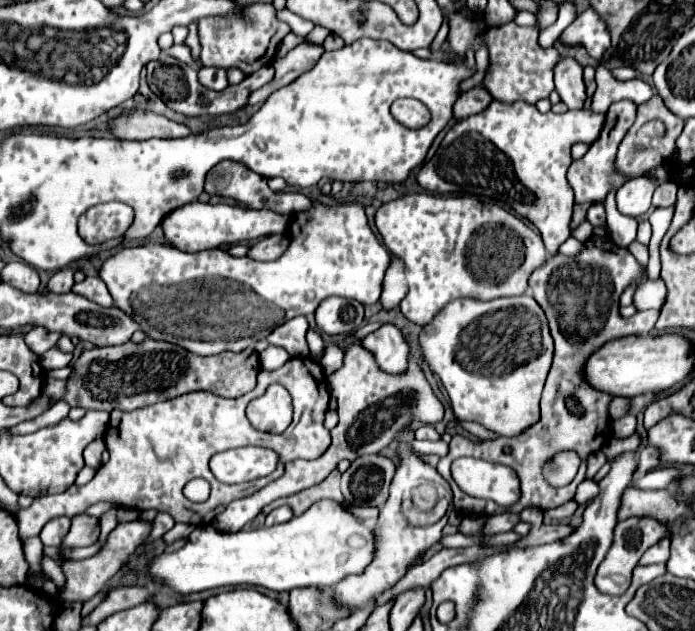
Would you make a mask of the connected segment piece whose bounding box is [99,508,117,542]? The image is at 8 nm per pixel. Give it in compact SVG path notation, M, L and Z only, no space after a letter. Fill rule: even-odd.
M111 508L109 512L105 512L105 514L99 518L99 522L101 522L101 526L103 526L103 530L101 530L101 542L105 542L107 534L117 526L117 512L115 512L115 508Z

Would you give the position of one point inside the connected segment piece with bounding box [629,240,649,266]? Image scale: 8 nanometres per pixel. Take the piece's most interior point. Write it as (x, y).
(636, 248)

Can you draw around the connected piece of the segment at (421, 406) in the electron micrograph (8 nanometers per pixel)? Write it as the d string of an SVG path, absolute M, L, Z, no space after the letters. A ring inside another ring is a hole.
M355 340L345 348L343 366L327 376L327 386L331 396L337 398L337 412L339 412L339 424L331 430L333 444L327 448L327 452L315 460L293 460L285 464L285 472L281 478L273 480L253 496L233 500L219 516L213 520L213 526L219 532L239 532L247 522L251 522L263 506L269 502L297 494L305 488L311 488L319 482L323 482L337 464L347 458L355 460L357 456L365 454L377 454L387 444L391 444L397 438L397 432L401 428L411 424L437 424L443 418L443 404L435 396L433 388L429 386L421 364L413 360L409 354L409 368L407 372L401 372L401 376L387 376L387 372L381 372L377 368L377 360L373 360L373 352L365 352L361 348L361 342Z

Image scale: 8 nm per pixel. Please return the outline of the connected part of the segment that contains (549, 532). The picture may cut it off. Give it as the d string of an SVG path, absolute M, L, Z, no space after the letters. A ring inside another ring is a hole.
M525 508L521 512L521 518L525 522L533 524L531 532L523 540L517 542L517 546L521 546L521 548L525 548L525 546L539 546L539 544L555 542L555 540L563 540L565 536L569 536L575 530L569 524L543 524L541 518L537 518L533 514L539 514L539 510L537 508Z

